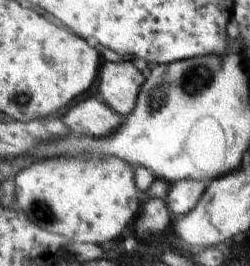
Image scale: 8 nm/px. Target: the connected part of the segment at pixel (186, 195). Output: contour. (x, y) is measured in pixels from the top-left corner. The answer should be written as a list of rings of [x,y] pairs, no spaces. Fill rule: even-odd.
[[[183,180],[170,184],[164,202],[168,212],[179,218],[188,214],[199,203],[206,190],[207,182]]]

